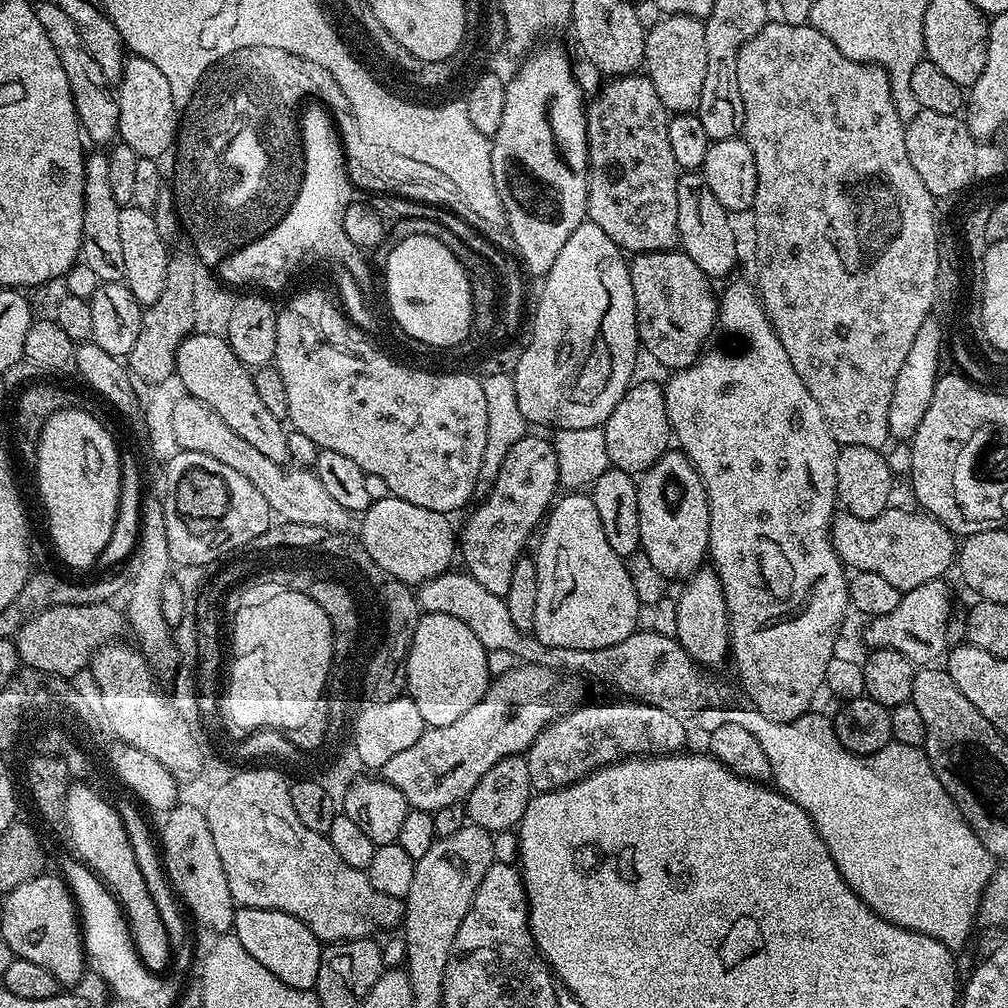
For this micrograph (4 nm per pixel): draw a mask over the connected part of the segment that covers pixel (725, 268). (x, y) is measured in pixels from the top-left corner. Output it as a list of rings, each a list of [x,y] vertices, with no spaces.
[[[684,170],[677,178],[679,247],[710,278],[731,277],[740,252],[736,249],[736,232],[732,229],[733,217],[714,198],[714,190],[706,182],[703,171]]]

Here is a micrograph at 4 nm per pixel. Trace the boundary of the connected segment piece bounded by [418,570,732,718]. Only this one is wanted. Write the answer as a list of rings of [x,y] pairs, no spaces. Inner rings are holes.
[[[449,570],[441,576],[430,578],[419,585],[418,599],[424,612],[450,614],[458,622],[466,622],[470,630],[482,642],[489,652],[506,650],[517,661],[554,668],[559,672],[571,672],[581,677],[593,676],[596,680],[605,680],[617,688],[617,693],[638,700],[642,704],[658,706],[670,714],[689,718],[695,712],[704,712],[707,708],[724,708],[732,700],[732,688],[720,680],[711,680],[704,676],[705,669],[693,660],[675,635],[663,636],[660,632],[637,630],[622,642],[606,646],[602,650],[566,650],[562,646],[546,646],[538,642],[535,634],[518,630],[506,610],[502,596],[490,594],[482,582],[478,582],[467,571]]]

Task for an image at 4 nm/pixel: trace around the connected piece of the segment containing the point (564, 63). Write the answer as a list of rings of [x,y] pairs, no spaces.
[[[537,47],[535,50],[527,53],[519,61],[520,69],[513,74],[512,80],[506,83],[506,106],[502,113],[502,123],[498,125],[498,130],[490,138],[492,141],[492,161],[494,162],[494,186],[498,186],[498,194],[502,198],[502,206],[508,215],[508,232],[514,238],[516,243],[516,252],[518,256],[524,259],[523,267],[528,267],[527,275],[529,277],[537,276],[543,278],[547,276],[550,266],[554,266],[554,258],[558,258],[562,246],[566,246],[566,238],[578,230],[580,224],[585,223],[588,215],[587,210],[587,192],[589,180],[588,168],[588,142],[587,142],[587,111],[584,92],[580,89],[580,84],[576,81],[576,76],[572,73],[572,64],[568,61],[568,56],[560,48]]]

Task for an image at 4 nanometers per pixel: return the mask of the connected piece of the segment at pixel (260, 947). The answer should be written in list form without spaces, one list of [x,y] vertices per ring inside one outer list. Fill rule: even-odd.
[[[237,907],[232,923],[234,934],[247,952],[252,955],[274,978],[286,982],[286,986],[315,989],[320,965],[322,941],[298,918],[282,914],[282,910],[258,910]]]

